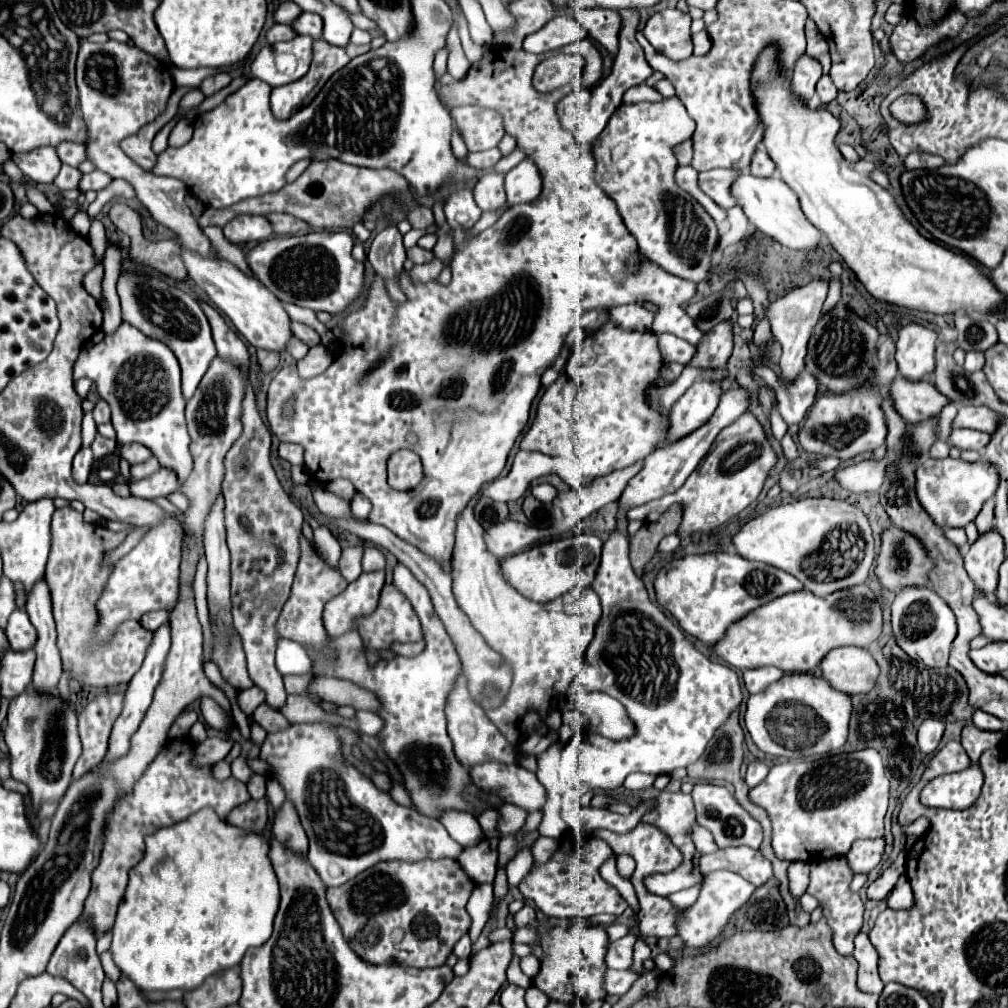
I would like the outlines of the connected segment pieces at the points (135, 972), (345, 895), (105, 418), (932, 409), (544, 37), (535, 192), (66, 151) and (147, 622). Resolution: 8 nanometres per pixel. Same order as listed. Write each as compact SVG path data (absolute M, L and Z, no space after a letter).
M199 810L191 818L177 822L173 826L167 826L163 830L157 830L157 834L151 834L151 838L147 838L147 854L145 854L143 862L139 862L139 866L135 866L135 870L131 870L131 874L129 874L129 884L127 884L123 902L119 904L119 912L117 912L117 918L113 924L113 942L111 942L109 950L113 954L117 968L141 992L153 992L153 990L167 992L167 990L175 990L175 988L189 992L189 990L199 988L207 976L217 974L221 970L235 968L249 948L263 946L267 942L267 938L271 936L273 918L277 914L277 908L279 908L279 886L277 886L273 866L267 858L267 838L261 834L253 834L253 832L235 828L229 822L219 822L219 818L215 818L213 810Z
M441 858L441 860L419 860L419 862L407 862L407 860L387 860L371 866L369 870L361 872L353 880L329 888L327 890L327 902L343 930L343 936L347 944L353 948L353 952L369 962L369 964L399 964L399 966L413 966L413 968L435 968L443 966L449 958L455 942L467 934L471 926L471 918L465 910L465 904L475 890L475 882L463 872L457 860L453 858Z
M99 400L95 404L95 410L93 410L93 418L97 424L103 424L103 422L111 422L111 408L105 400Z
M899 378L891 386L891 396L895 396L895 408L899 414L903 414L903 418L911 424L939 416L951 402L935 388L931 380L907 382L907 378Z
M555 16L543 30L529 34L523 40L523 50L533 54L543 54L549 50L559 50L567 44L573 44L585 36L583 26L575 22L573 16Z
M531 158L505 174L505 192L509 204L525 204L535 200L542 191L542 177Z
M65 140L65 142L57 144L55 150L57 150L57 156L61 158L63 164L77 166L77 164L81 164L81 162L85 160L85 158L83 158L83 154L85 154L85 146L83 146L83 144L77 144L77 142L69 142L69 140Z
M157 610L157 612L145 614L141 618L141 626L145 626L151 632L155 632L159 626L163 626L165 622L169 622L169 616L171 616L171 610Z

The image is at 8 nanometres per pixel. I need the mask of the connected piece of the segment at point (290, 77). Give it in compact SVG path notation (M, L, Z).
M295 36L289 42L275 42L261 48L251 64L251 74L269 86L285 86L303 78L311 66L313 38Z

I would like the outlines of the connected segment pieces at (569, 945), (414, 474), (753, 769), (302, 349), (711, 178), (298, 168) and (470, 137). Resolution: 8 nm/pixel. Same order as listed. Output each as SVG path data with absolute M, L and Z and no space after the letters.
M575 920L571 928L553 928L541 936L541 946L547 960L541 964L539 974L533 978L533 986L545 992L553 1002L563 1004L587 1004L605 1000L605 954L609 948L609 936L603 926L587 926L583 920Z
M399 450L389 458L389 484L397 490L411 490L419 484L423 468L417 454L409 450Z
M759 760L751 762L749 768L747 768L747 778L745 778L747 786L749 786L749 788L755 788L757 784L761 784L761 782L765 780L767 772L769 772L769 766L767 766L765 762L759 762Z
M291 338L289 342L287 342L287 346L285 346L285 350L287 350L287 354L291 354L295 360L299 360L299 358L303 358L305 354L307 354L307 344L303 344L299 338Z
M715 168L699 174L699 188L715 200L715 204L723 210L729 210L735 206L735 200L731 198L731 182L735 180L737 170L725 170Z
M305 158L305 160L301 160L301 162L297 162L295 166L291 166L291 170L287 172L287 182L293 182L295 178L299 178L307 168L309 168L309 164L313 162L313 158Z
M459 106L451 110L455 126L463 132L463 140L469 152L481 152L495 148L503 134L503 116L497 110L483 106Z

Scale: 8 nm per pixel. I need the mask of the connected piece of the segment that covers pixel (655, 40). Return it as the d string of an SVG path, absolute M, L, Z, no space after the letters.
M679 10L655 12L645 28L645 38L651 46L671 60L683 60L693 54L691 44L691 16Z

